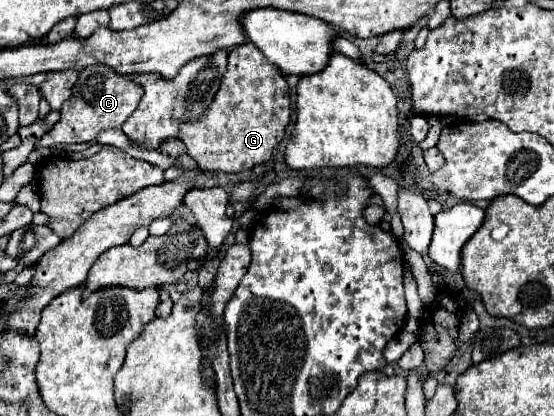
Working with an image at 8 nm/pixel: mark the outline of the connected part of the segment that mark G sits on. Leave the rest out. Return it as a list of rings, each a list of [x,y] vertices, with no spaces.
[[[248,42],[230,50],[228,70],[210,110],[198,122],[180,126],[180,140],[188,154],[198,160],[200,170],[242,172],[270,160],[274,148],[284,138],[288,122],[290,86],[280,70]]]

